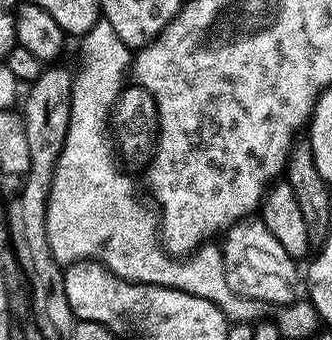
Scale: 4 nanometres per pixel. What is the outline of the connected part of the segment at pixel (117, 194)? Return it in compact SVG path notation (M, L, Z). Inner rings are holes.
M102 17L95 22L93 29L89 29L87 34L82 36L81 43L83 43L83 72L80 75L76 74L73 79L71 120L47 198L47 216L43 234L47 240L49 254L60 265L95 260L125 282L168 286L169 289L183 290L197 297L208 298L220 307L232 324L254 324L262 316L259 314L265 310L265 304L261 300L245 299L229 289L228 282L225 281L222 250L218 246L204 245L186 257L167 254L159 237L159 216L156 208L146 198L143 200L139 196L139 187L135 184L134 177L119 171L118 165L115 164L116 152L113 150L113 135L109 130L109 124L115 102L118 101L119 94L123 92L129 79L133 62L132 48L127 47L126 43L117 37L109 21Z

